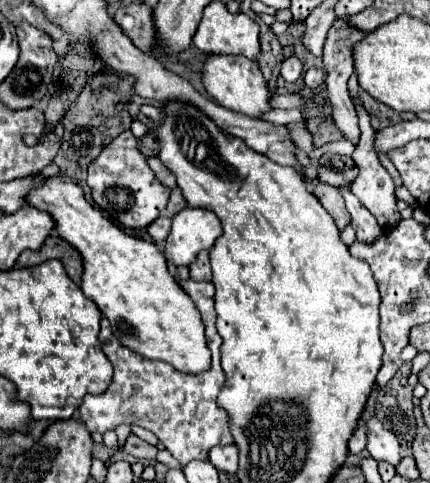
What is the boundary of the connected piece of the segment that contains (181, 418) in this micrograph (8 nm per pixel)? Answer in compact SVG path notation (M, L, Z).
M186 280L180 282L180 286L190 294L190 298L194 300L194 304L198 306L200 314L202 314L202 322L206 326L206 336L208 336L208 348L212 350L212 368L208 372L202 374L184 374L174 370L170 364L166 362L154 362L154 360L146 360L134 352L130 352L128 348L124 348L110 330L110 324L106 318L102 318L100 322L100 346L102 352L108 356L108 360L114 366L114 376L108 384L108 388L96 396L84 396L82 406L80 406L80 418L86 422L90 432L100 432L104 434L106 430L114 430L118 424L138 424L150 432L154 432L158 436L158 440L164 444L164 448L182 464L186 466L190 460L208 460L208 448L214 446L222 446L222 444L232 444L232 432L230 432L230 424L228 424L228 412L224 412L216 400L220 394L220 388L224 386L224 370L220 368L220 344L222 338L216 332L216 312L214 312L214 286L208 282L194 282L194 280Z

